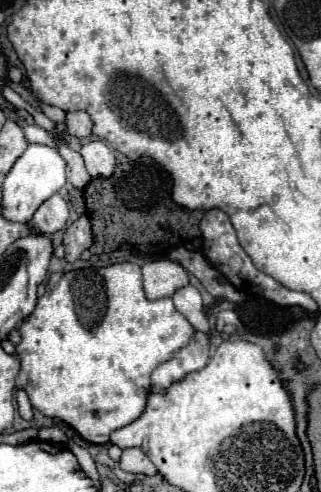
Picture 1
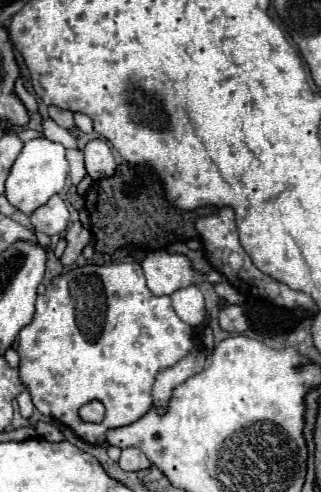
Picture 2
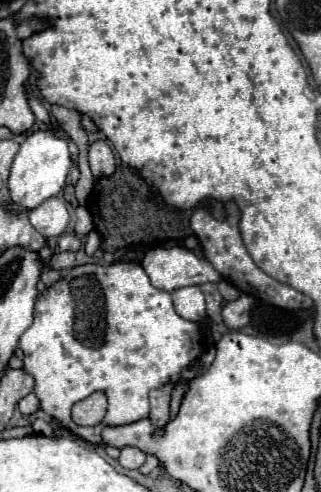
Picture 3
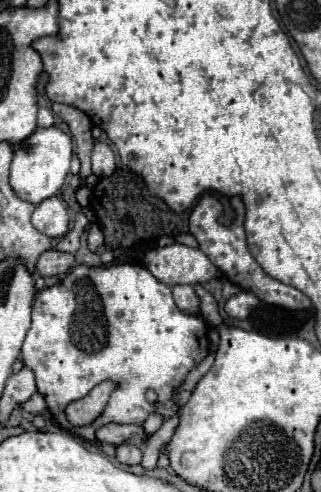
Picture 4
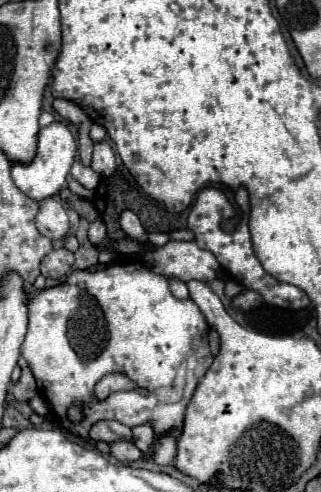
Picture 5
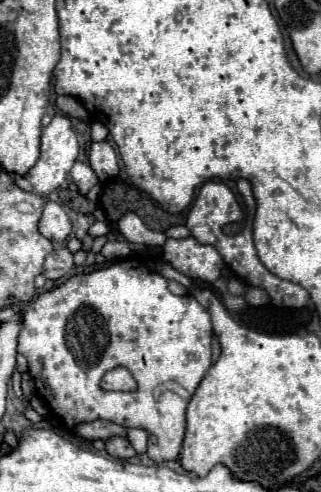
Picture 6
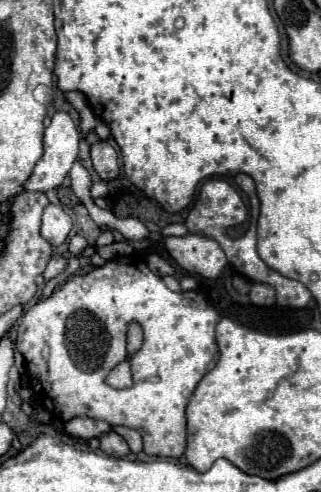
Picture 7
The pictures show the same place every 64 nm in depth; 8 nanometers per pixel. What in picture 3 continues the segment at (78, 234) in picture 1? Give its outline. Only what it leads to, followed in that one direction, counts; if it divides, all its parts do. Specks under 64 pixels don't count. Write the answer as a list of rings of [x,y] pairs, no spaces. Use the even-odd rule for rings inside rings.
[[[62,252],[62,254],[50,254],[50,268],[52,270],[66,270],[74,266],[74,252]]]

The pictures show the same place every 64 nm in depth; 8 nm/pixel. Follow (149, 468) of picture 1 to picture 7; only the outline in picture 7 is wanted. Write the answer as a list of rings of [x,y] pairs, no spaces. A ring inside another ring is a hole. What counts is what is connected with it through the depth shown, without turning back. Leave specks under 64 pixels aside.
[[[112,430],[106,432],[104,436],[100,436],[100,450],[110,454],[110,456],[128,456],[130,454],[130,448],[128,448],[126,440]]]

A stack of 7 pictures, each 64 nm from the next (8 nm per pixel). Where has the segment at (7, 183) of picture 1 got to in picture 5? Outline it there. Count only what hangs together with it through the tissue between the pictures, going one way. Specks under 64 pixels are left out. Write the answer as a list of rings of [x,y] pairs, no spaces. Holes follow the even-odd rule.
[[[54,120],[50,126],[42,128],[40,134],[38,134],[36,158],[30,164],[14,164],[12,166],[14,184],[18,186],[18,190],[22,190],[26,196],[34,198],[36,202],[40,202],[44,198],[50,198],[66,182],[70,166],[76,160],[76,150],[78,150],[78,146],[76,146],[76,140],[74,140],[72,132],[68,130],[68,126],[64,122]]]

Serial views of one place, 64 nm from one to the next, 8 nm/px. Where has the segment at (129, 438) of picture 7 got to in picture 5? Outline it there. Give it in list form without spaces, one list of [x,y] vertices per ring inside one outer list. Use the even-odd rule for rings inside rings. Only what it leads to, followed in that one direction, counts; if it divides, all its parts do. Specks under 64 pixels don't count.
[[[150,424],[136,426],[136,428],[132,428],[132,438],[134,438],[136,448],[140,448],[140,452],[148,452],[148,448],[154,440],[154,430],[152,430]]]

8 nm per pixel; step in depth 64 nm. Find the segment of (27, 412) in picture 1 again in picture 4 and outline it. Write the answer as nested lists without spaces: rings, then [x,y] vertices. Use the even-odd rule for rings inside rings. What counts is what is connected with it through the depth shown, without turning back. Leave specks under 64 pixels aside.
[[[34,394],[28,402],[24,402],[22,404],[24,406],[24,410],[28,410],[28,412],[32,412],[32,414],[42,414],[44,410],[46,410],[46,400],[40,396],[40,394]]]

